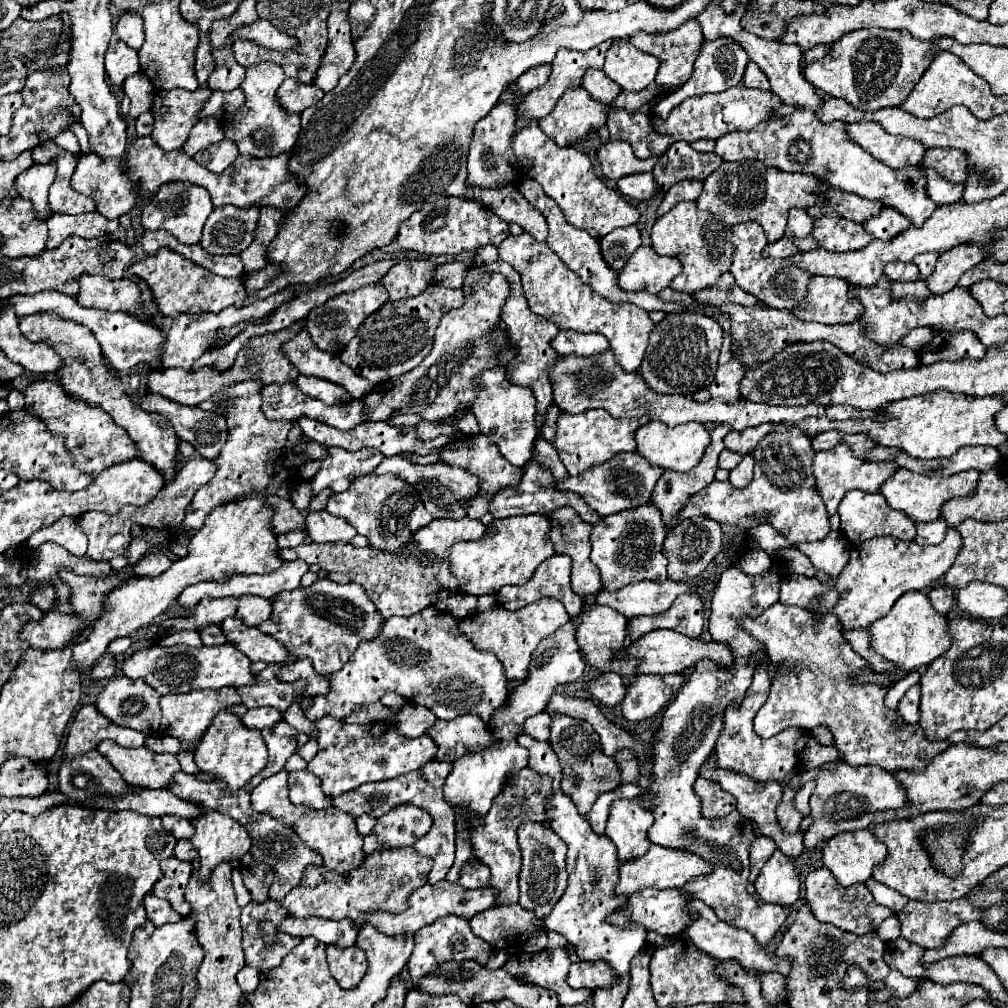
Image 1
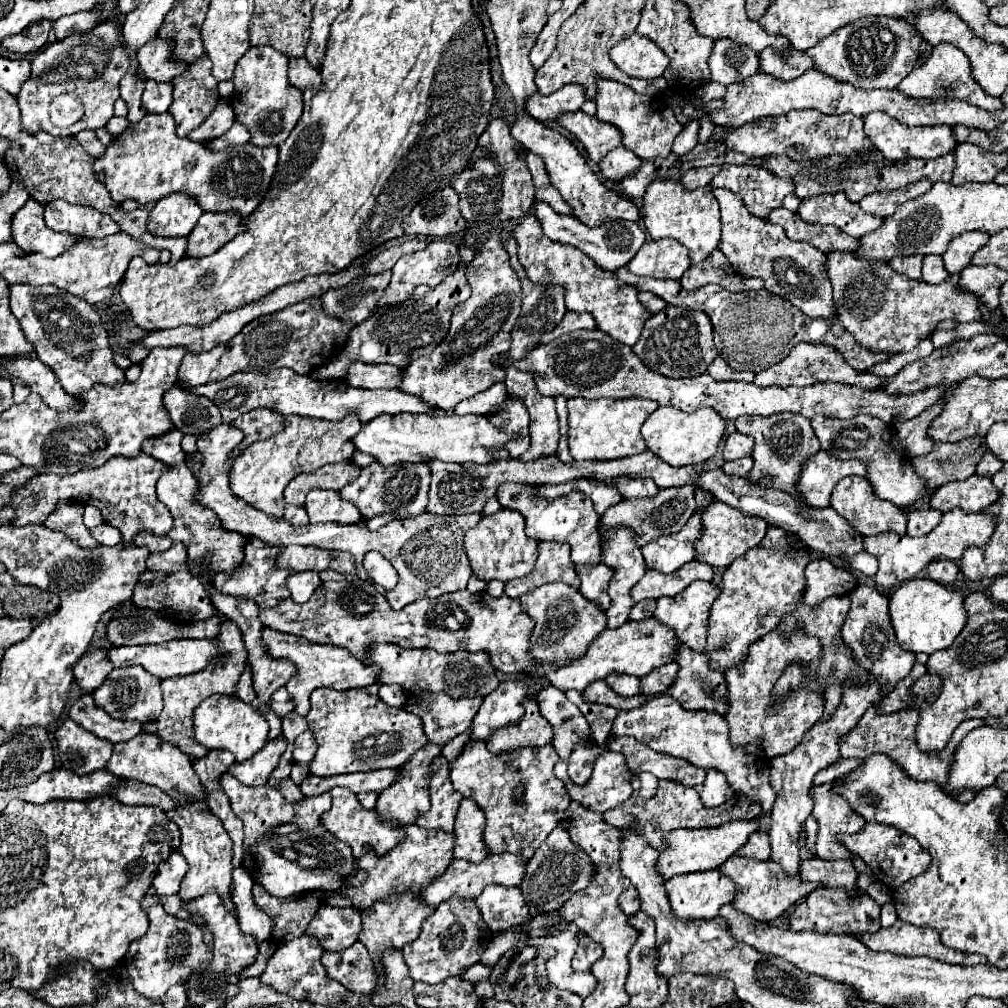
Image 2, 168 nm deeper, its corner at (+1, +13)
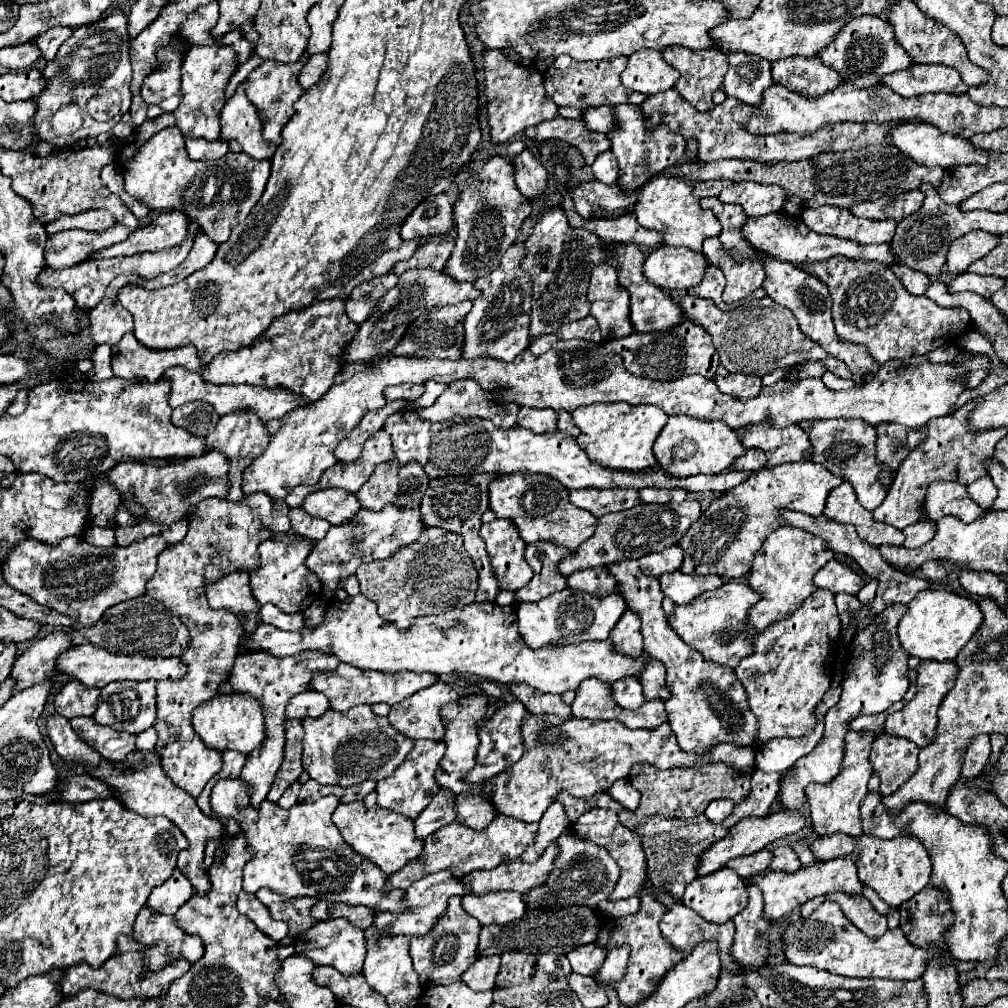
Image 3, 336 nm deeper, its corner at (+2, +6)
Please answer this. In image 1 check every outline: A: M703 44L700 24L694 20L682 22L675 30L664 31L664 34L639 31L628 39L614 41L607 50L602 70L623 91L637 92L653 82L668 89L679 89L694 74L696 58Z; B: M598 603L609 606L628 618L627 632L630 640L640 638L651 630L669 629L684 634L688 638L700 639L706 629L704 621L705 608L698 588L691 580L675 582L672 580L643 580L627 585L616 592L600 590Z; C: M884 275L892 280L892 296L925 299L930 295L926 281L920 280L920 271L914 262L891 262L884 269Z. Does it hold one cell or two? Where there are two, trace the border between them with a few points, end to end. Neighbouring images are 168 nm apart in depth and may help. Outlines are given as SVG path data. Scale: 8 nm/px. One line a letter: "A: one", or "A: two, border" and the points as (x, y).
A: two, border (627, 40), (642, 51), (651, 53), (658, 59), (659, 64), (654, 81)
B: two, border (697, 592), (682, 593), (667, 609), (660, 613), (639, 615), (628, 619)
C: two, border (919, 279), (905, 281), (892, 282)

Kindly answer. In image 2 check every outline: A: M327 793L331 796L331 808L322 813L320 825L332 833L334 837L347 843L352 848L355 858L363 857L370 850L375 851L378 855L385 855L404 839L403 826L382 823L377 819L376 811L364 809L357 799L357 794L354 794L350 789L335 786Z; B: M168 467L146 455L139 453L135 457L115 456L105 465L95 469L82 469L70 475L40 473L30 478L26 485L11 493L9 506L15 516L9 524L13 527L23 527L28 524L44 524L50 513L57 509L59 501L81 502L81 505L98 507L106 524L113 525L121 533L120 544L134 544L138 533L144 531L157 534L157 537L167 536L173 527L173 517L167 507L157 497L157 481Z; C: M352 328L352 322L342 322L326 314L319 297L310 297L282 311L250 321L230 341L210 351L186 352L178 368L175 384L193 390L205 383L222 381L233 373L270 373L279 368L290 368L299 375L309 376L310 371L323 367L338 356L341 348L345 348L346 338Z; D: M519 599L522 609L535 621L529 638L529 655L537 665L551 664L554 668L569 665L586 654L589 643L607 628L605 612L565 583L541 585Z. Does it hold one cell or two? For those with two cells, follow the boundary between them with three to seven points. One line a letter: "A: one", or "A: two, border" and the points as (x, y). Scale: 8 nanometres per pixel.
A: one
B: one
C: one
D: one

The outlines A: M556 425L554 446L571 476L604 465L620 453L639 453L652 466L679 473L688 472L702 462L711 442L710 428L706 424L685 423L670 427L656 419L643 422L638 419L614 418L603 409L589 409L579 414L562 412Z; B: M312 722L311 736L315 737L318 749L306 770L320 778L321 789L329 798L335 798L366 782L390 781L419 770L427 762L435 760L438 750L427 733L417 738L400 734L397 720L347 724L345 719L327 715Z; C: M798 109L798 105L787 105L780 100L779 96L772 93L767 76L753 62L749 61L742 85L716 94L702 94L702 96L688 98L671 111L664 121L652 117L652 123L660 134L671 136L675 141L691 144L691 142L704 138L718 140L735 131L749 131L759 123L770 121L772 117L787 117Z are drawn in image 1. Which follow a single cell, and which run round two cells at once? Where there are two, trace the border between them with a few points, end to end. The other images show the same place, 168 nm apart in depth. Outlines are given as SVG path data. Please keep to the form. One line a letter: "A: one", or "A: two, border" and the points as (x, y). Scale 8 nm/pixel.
A: two, border (643, 422), (634, 433), (636, 452)
B: one
C: two, border (742, 85), (756, 88), (769, 91)

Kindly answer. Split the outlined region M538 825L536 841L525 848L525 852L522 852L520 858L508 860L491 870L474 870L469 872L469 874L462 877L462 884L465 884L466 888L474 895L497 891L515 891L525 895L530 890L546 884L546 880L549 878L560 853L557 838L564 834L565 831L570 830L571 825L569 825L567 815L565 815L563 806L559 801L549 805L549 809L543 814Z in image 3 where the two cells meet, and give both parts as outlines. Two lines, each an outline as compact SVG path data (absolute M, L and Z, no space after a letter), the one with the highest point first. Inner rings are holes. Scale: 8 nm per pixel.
M556 801L553 805L549 805L549 809L543 814L541 821L538 822L539 828L537 831L536 841L525 848L520 856L521 860L533 863L545 850L553 840L557 840L561 834L570 830L569 820L565 815L563 806Z
M553 840L533 863L516 858L491 870L474 870L462 877L462 884L474 895L497 891L515 891L525 895L546 884L559 853L559 843Z

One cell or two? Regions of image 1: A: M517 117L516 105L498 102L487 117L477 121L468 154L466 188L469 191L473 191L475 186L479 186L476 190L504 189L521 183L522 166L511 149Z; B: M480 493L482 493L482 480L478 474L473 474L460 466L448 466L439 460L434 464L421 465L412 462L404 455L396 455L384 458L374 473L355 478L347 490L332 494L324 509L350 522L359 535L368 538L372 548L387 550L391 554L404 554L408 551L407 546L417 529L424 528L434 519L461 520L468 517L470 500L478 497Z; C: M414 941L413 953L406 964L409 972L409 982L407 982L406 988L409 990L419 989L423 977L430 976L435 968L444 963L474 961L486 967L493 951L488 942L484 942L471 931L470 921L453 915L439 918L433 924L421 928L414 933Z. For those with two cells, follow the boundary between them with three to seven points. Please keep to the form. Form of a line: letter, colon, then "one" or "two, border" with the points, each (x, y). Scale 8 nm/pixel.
A: one
B: two, border (374, 473), (395, 473), (408, 481), (415, 488), (424, 508), (433, 519)
C: one

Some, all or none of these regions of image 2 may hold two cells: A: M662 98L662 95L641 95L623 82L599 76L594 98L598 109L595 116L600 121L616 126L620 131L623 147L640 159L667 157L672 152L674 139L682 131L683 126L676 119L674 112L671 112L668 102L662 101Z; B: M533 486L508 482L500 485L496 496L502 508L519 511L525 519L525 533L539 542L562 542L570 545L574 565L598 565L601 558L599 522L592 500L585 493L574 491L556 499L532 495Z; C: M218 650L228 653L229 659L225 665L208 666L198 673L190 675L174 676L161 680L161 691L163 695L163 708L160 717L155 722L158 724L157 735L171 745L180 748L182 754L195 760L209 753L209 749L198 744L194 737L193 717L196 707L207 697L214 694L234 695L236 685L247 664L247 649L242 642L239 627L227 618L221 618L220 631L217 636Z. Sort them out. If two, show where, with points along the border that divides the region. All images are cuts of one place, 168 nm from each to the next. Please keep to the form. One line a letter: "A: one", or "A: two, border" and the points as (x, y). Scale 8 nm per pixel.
A: one
B: one
C: one

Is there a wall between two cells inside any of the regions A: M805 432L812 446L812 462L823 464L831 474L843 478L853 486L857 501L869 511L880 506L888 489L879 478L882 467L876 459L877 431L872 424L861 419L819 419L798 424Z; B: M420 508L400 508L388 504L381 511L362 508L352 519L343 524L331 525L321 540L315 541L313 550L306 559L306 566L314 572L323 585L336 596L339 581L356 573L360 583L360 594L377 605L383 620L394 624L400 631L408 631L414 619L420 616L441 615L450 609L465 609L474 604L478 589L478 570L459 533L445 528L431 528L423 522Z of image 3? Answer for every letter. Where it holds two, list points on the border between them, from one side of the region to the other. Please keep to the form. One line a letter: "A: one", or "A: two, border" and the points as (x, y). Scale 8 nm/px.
A: one
B: two, border (427, 527), (416, 540), (404, 545), (387, 557), (362, 563), (355, 570), (356, 572)

